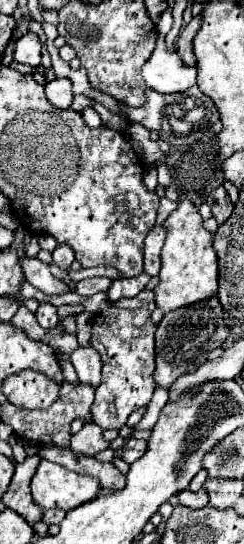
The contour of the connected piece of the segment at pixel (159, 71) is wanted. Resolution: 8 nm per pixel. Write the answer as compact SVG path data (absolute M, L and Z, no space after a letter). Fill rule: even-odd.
M158 35L156 49L142 67L142 77L158 93L184 93L196 85L196 67L186 67L174 51L166 51L164 35Z

